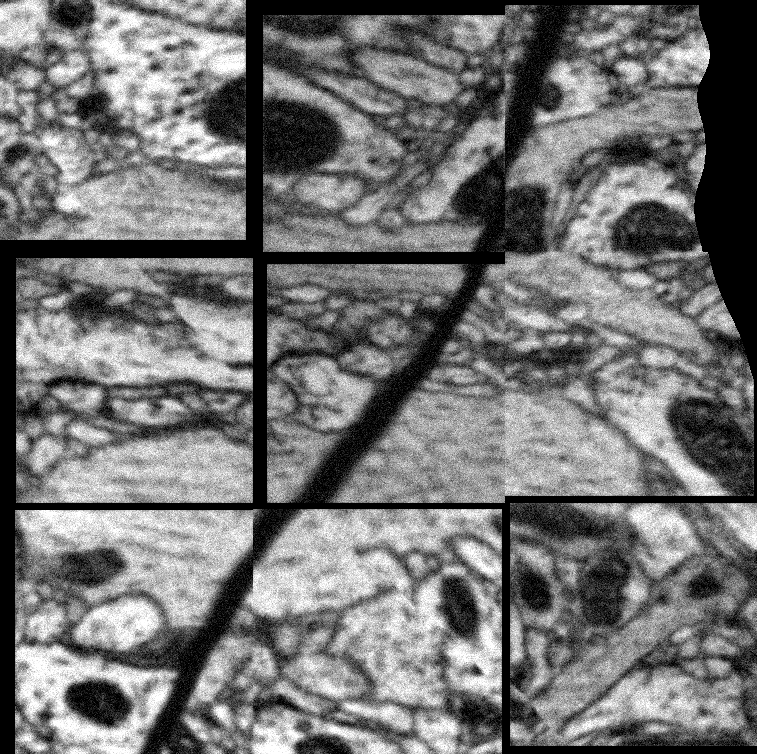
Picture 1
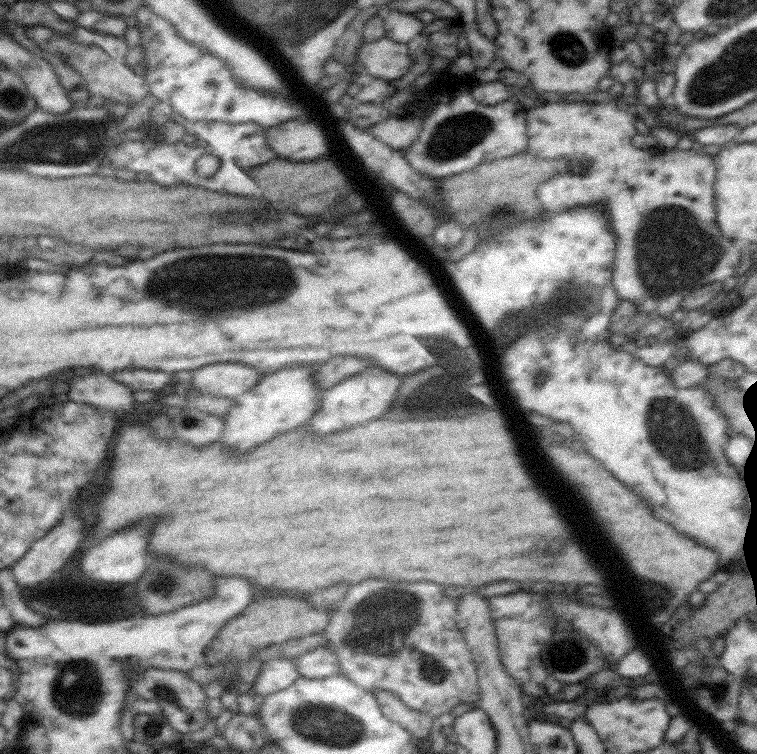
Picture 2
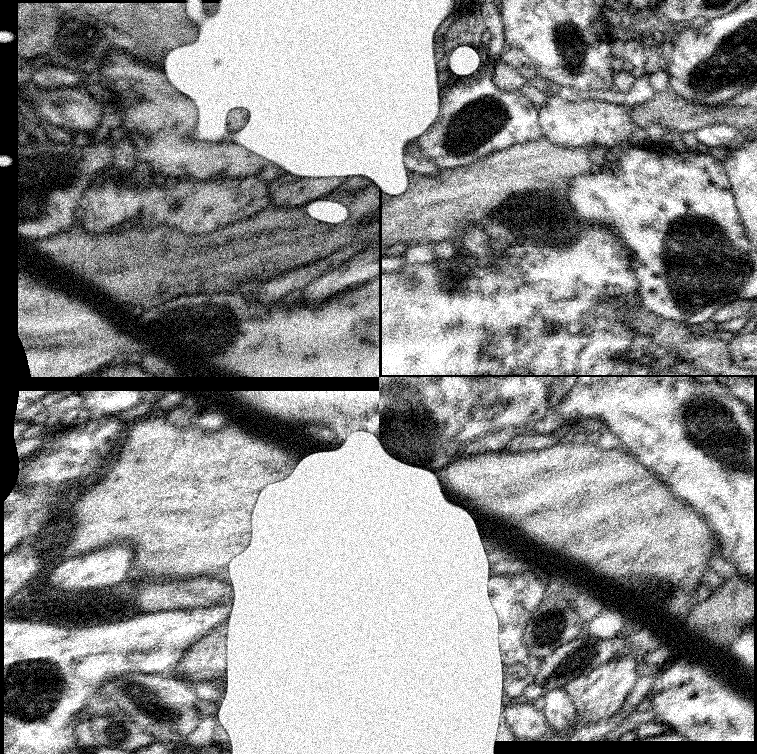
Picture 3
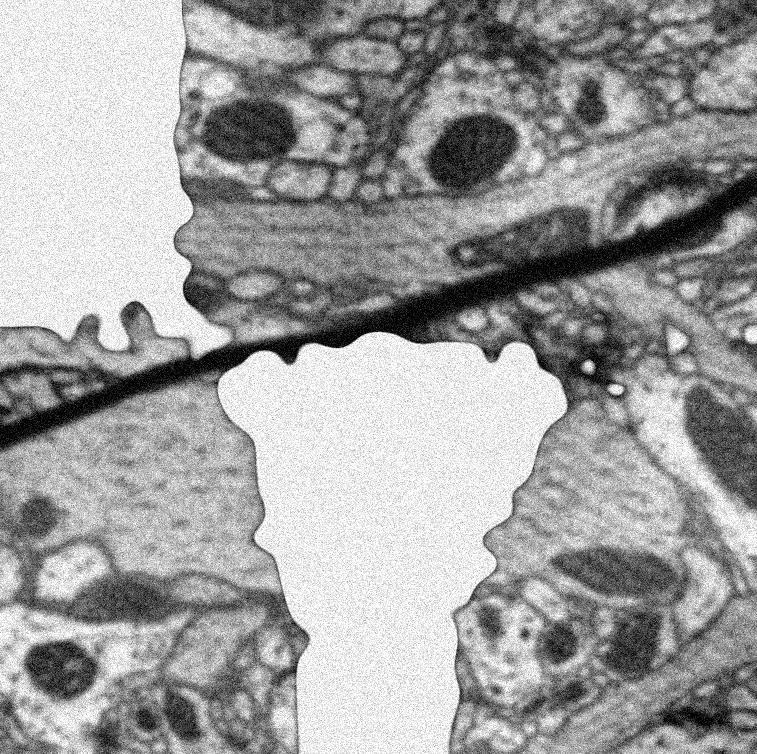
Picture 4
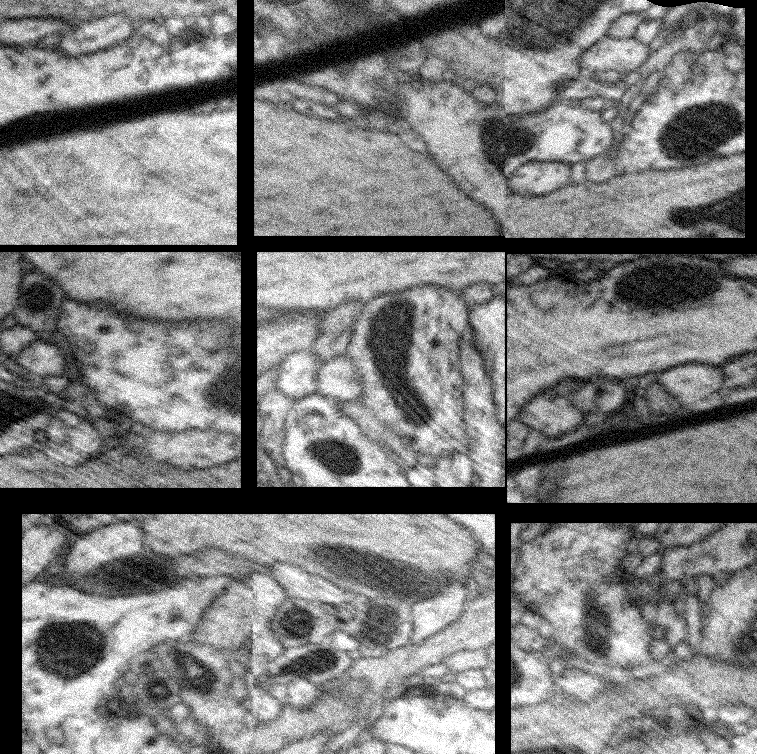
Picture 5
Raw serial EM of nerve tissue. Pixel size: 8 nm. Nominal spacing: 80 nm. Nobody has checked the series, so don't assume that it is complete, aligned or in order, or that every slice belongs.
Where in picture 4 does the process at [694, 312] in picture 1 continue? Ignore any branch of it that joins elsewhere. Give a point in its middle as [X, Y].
[731, 291]

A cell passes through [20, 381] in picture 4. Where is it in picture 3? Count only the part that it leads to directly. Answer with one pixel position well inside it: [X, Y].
[104, 396]

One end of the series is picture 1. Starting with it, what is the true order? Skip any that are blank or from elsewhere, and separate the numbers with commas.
1, 4, 5, 3, 2

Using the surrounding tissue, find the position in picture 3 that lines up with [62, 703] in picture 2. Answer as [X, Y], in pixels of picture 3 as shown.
[15, 706]

